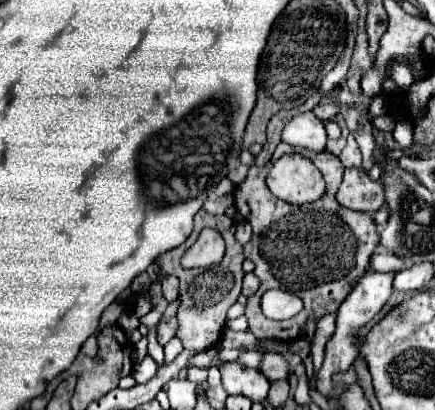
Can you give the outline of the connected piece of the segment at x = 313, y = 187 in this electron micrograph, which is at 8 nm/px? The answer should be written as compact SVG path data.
M298 153L280 157L270 169L266 183L276 197L288 203L312 203L324 195L324 181L314 163Z

